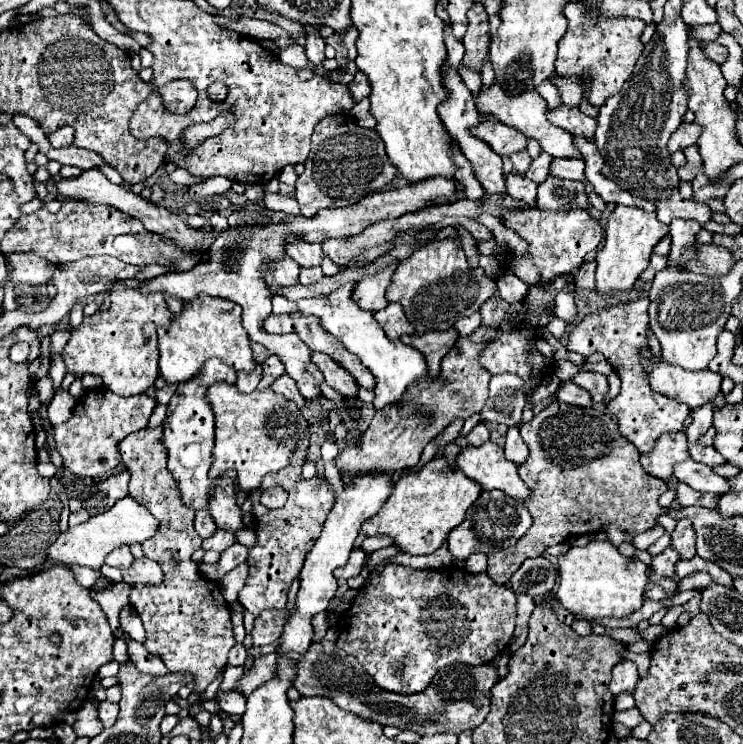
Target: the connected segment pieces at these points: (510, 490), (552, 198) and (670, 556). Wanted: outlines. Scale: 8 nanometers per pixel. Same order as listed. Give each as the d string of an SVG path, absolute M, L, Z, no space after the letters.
M485 442L483 446L465 446L457 454L455 468L461 470L471 480L479 482L485 490L499 488L515 500L525 500L531 492L517 474L517 466L509 462L503 448L495 442Z
M547 176L547 180L537 188L537 206L541 210L551 212L585 210L589 208L589 200L585 196L585 184Z
M665 548L659 556L653 556L653 562L651 562L651 582L659 582L663 578L671 578L675 574L675 564L681 560L679 552L675 548Z

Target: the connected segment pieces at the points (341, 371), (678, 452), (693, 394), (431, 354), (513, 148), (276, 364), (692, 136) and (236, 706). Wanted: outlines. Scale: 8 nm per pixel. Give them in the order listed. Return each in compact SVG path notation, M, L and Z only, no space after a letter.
M311 352L311 362L321 370L325 382L327 382L331 388L339 390L345 398L347 398L347 396L355 396L357 384L355 384L355 380L353 380L353 376L351 376L345 368L341 368L331 356L327 356L327 354L323 354L323 352Z
M665 432L659 436L659 440L655 440L655 448L649 454L641 454L639 462L651 476L669 482L673 478L671 476L673 464L687 458L689 452L685 432Z
M649 346L641 350L639 358L649 374L649 386L667 398L687 404L689 408L697 408L707 402L713 402L717 392L721 390L723 376L717 372L711 370L689 372L685 368L671 366L665 360L659 360L657 364L649 364L655 362L655 354L651 352Z
M449 328L449 330L443 330L443 332L427 330L421 336L419 334L403 336L401 340L407 346L419 350L425 356L427 374L433 378L433 376L439 376L439 362L453 348L453 344L455 344L457 338L459 338L459 332L455 328Z
M483 120L483 124L471 128L471 134L483 140L499 156L511 156L515 152L521 152L525 150L525 144L527 144L527 138L519 136L515 128L507 128L505 124L499 124L499 122Z
M269 356L269 358L263 362L263 378L261 378L261 382L259 382L257 388L259 388L259 390L269 388L271 382L273 382L275 378L279 378L281 374L285 374L283 362L279 360L279 356Z
M683 122L679 126L679 132L675 132L675 136L671 136L671 140L669 140L669 152L673 154L679 148L687 148L687 146L695 144L697 138L699 138L699 134L701 134L701 126L699 124L687 124L687 122Z
M217 690L215 700L217 700L217 704L219 704L219 708L221 708L223 712L229 712L229 714L235 714L235 716L241 716L241 706L245 706L243 696L239 696L239 694L233 692L233 690L229 690L229 692Z

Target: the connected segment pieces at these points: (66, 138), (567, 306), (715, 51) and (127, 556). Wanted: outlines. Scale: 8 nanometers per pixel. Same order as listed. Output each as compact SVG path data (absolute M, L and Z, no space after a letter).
M59 128L59 130L55 130L55 132L47 132L45 134L47 136L47 140L49 140L49 144L53 146L53 148L61 148L61 146L69 146L71 142L73 142L73 130L71 128Z
M557 292L555 294L555 314L565 322L575 320L575 298L571 292Z
M703 42L703 50L707 52L707 56L711 60L715 60L717 64L723 64L727 60L727 48L721 46L719 42Z
M121 546L121 548L115 548L107 558L105 562L113 568L119 568L119 570L127 570L133 562L133 554L129 550L129 546Z

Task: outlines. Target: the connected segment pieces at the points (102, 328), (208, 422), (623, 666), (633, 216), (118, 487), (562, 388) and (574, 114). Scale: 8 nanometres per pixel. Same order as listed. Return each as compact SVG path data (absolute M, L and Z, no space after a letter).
M115 286L109 300L111 306L107 310L85 316L83 324L71 332L71 338L63 348L65 366L79 378L87 372L101 376L103 386L119 396L143 394L159 376L157 328L167 326L173 314L169 312L161 292L145 296L129 286Z
M209 358L197 376L193 376L189 382L181 384L181 392L175 392L175 396L169 402L169 412L165 418L165 436L163 442L169 450L169 472L179 482L179 490L183 496L183 502L193 506L195 510L207 508L209 490L213 488L213 480L207 476L211 466L211 448L213 448L213 430L215 420L213 412L205 400L205 392L211 384L225 380L235 384L237 374L231 366L227 366L219 358Z
M623 660L623 662L615 664L615 668L613 668L613 680L611 680L609 688L611 688L613 696L617 696L619 692L633 692L637 680L639 680L637 666L629 660Z
M615 206L607 220L605 228L605 242L603 248L597 254L597 292L611 296L619 292L627 292L633 288L639 274L647 268L649 256L653 252L653 246L669 234L669 224L663 224L657 220L655 212L643 212L639 208L627 208L627 206Z
M123 470L115 476L109 476L107 480L85 484L79 498L83 506L89 510L89 514L95 516L111 508L123 496L127 496L127 482L129 482L129 472Z
M565 380L559 384L557 392L555 392L557 400L567 402L567 404L575 404L575 406L591 406L591 396L587 396L587 392L583 392L583 388L579 388L577 384L573 384L571 380Z
M557 106L555 110L547 110L547 118L551 124L567 130L569 134L577 134L577 136L587 136L587 140L595 142L595 128L597 128L597 118L591 118L587 114L583 114L577 106Z

